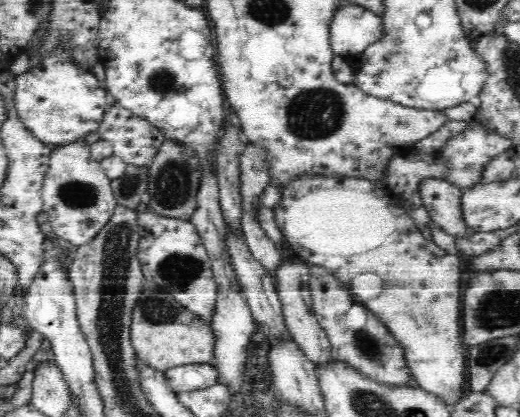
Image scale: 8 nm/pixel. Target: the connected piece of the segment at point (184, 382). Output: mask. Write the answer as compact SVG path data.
M207 363L188 364L166 370L170 388L176 393L200 391L218 384L220 374L216 366Z

